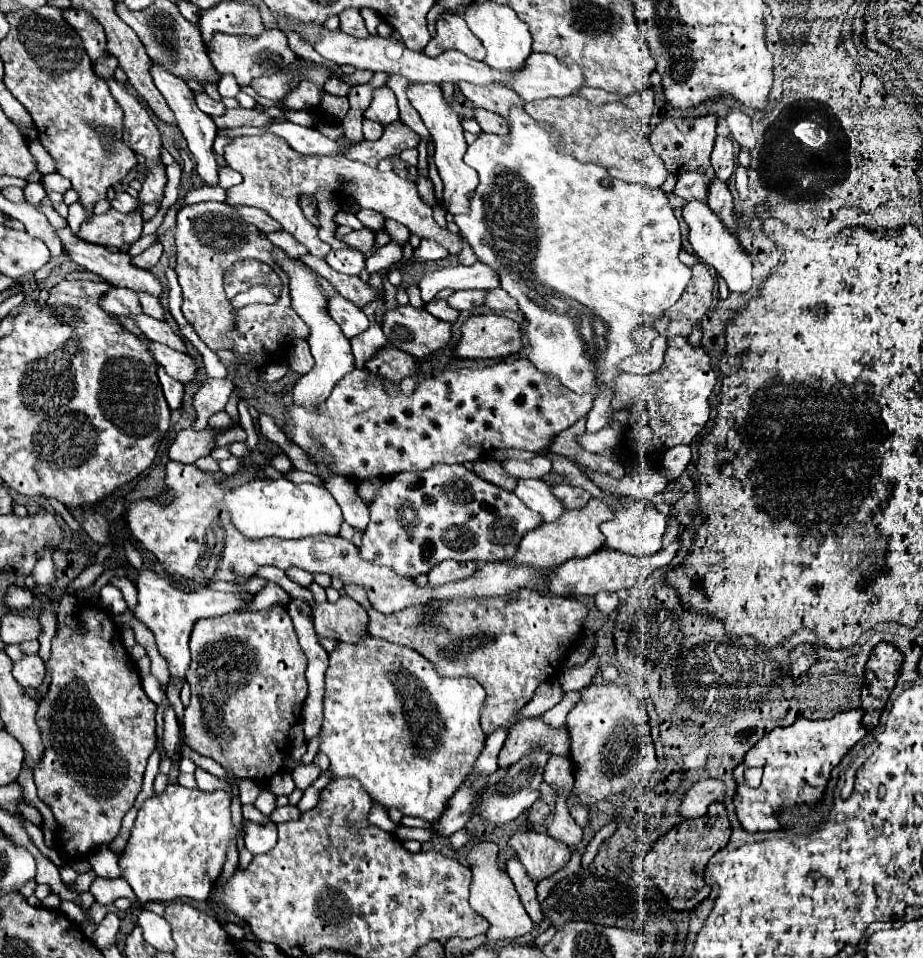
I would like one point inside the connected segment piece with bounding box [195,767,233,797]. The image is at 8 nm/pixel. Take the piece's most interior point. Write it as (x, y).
(206, 781)

